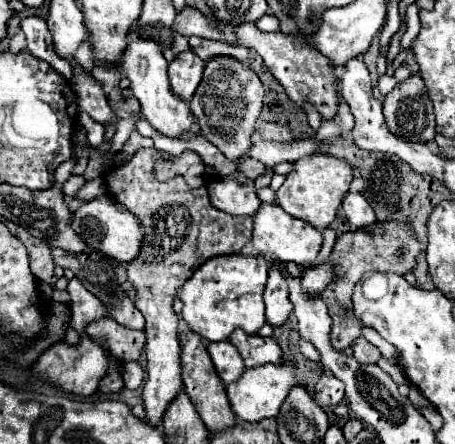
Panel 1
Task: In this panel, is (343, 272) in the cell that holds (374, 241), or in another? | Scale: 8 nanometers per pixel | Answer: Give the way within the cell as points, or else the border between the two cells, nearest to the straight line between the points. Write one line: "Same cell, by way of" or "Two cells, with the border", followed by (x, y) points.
Same cell, by way of (353, 257)

